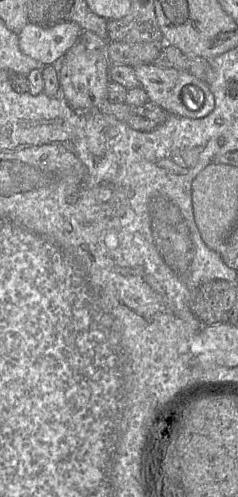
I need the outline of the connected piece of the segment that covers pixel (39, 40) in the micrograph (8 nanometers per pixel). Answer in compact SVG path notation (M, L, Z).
M70 20L53 27L28 22L18 34L20 50L43 65L57 65L65 53L80 39L83 30Z

